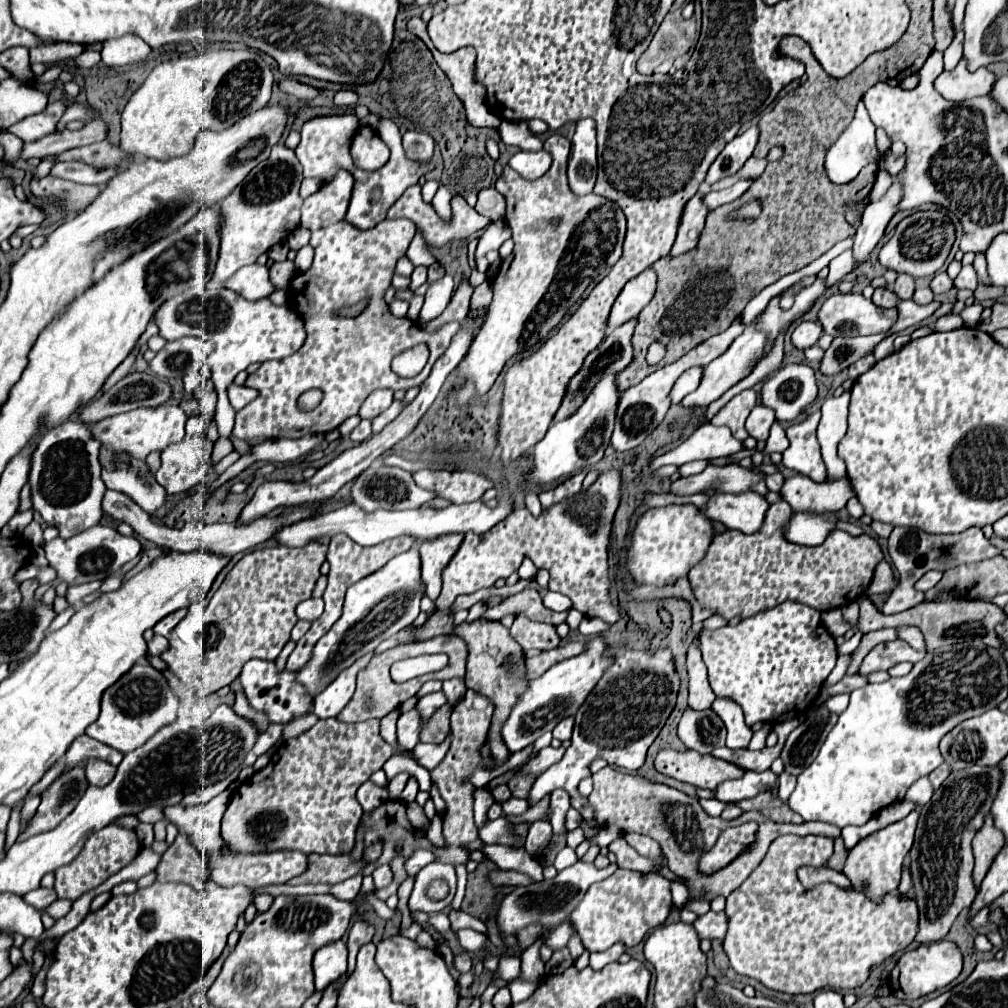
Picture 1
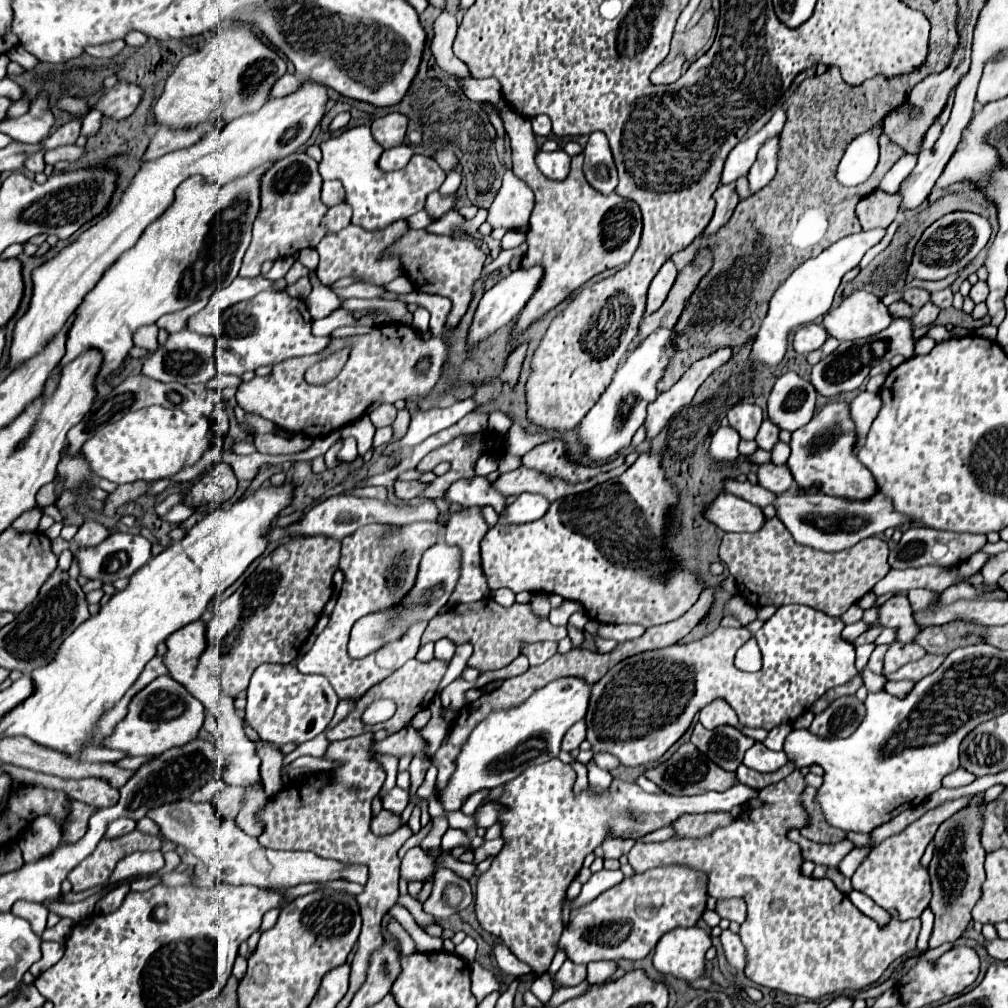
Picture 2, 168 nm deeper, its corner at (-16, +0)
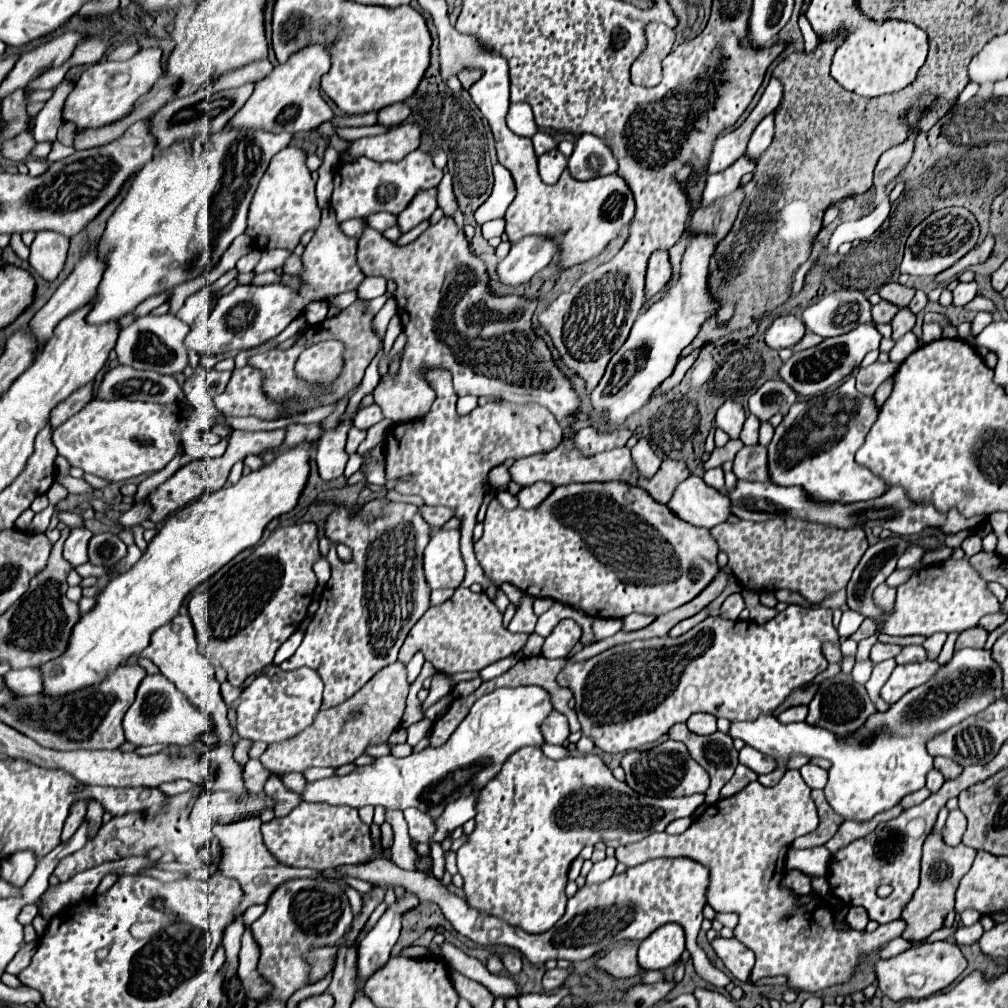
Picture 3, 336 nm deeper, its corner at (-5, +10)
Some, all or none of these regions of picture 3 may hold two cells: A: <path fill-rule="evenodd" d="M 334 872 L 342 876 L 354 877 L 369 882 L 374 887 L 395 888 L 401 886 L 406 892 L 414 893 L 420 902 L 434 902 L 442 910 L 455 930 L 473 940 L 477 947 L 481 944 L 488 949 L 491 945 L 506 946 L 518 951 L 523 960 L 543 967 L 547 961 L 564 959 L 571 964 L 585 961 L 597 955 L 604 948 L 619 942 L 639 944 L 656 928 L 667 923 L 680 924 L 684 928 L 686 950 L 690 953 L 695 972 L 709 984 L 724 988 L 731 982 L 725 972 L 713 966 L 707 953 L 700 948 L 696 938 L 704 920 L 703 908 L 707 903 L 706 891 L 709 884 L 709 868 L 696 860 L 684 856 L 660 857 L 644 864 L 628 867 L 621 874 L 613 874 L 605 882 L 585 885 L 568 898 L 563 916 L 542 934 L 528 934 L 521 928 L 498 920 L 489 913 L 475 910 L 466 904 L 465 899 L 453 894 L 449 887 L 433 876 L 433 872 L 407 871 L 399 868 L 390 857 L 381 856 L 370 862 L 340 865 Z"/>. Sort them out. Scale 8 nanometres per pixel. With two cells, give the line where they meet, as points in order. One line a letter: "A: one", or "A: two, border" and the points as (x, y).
A: one

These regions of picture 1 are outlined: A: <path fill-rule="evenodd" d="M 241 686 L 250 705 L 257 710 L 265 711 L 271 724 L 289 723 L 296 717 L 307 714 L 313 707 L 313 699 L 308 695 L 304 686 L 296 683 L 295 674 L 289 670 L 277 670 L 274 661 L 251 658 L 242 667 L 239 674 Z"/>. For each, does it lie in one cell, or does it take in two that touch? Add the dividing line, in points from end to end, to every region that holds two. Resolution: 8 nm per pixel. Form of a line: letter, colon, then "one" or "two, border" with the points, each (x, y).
A: one

